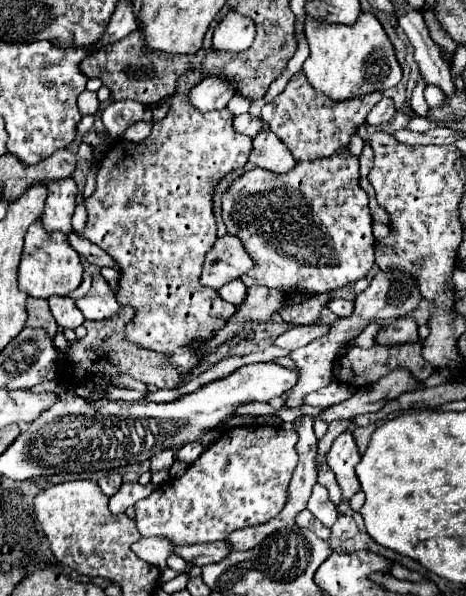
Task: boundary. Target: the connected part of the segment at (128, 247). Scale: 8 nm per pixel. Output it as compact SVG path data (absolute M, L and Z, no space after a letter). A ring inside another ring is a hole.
M189 71L185 75L181 75L181 79L177 81L177 87L175 87L175 95L171 95L171 111L169 115L163 119L163 121L153 121L153 131L151 135L135 145L135 143L129 143L125 139L115 139L113 145L109 147L109 151L105 153L101 165L99 165L99 173L97 173L97 189L95 193L85 201L85 207L87 207L87 213L89 213L89 219L87 219L87 225L85 229L79 233L81 237L89 239L91 243L99 245L103 251L109 253L117 263L119 263L119 290L116 298L121 305L131 305L135 309L135 315L133 319L127 323L127 339L137 343L139 347L145 347L145 349L151 349L155 353L163 353L177 369L183 377L187 377L201 361L201 343L203 341L209 341L219 327L223 327L235 313L235 305L223 301L215 289L211 287L203 287L199 283L199 275L201 275L201 267L203 267L203 259L209 251L209 247L213 247L213 243L217 241L217 225L215 225L215 217L213 217L213 211L211 211L211 191L213 187L233 169L241 169L245 167L247 159L249 159L249 153L251 153L251 139L247 135L241 135L237 131L233 131L233 115L227 111L227 109L221 109L221 111L197 111L195 107L189 107L189 99L185 99L185 95L189 95L189 87L195 87L197 83L201 83L203 75L197 75L197 71Z

